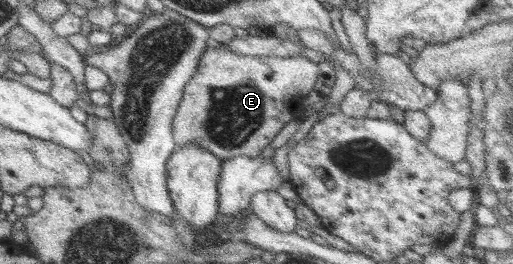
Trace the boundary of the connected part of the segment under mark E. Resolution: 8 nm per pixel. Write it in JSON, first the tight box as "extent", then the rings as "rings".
{"extent":[171,45,318,162],"rings":[[[223,45],[210,46],[199,55],[198,63],[194,73],[190,76],[190,79],[184,84],[182,90],[182,96],[176,109],[176,114],[173,116],[171,125],[173,131],[173,141],[175,142],[175,148],[182,148],[188,146],[188,143],[194,144],[194,146],[200,146],[202,150],[207,150],[208,153],[216,157],[220,162],[237,157],[245,156],[250,158],[256,158],[260,154],[260,150],[266,148],[271,143],[271,140],[278,134],[278,132],[284,127],[288,121],[293,121],[304,115],[304,100],[310,93],[316,78],[318,77],[317,58],[292,56],[292,57],[248,57],[243,54],[232,53],[230,49],[225,49]]]}

